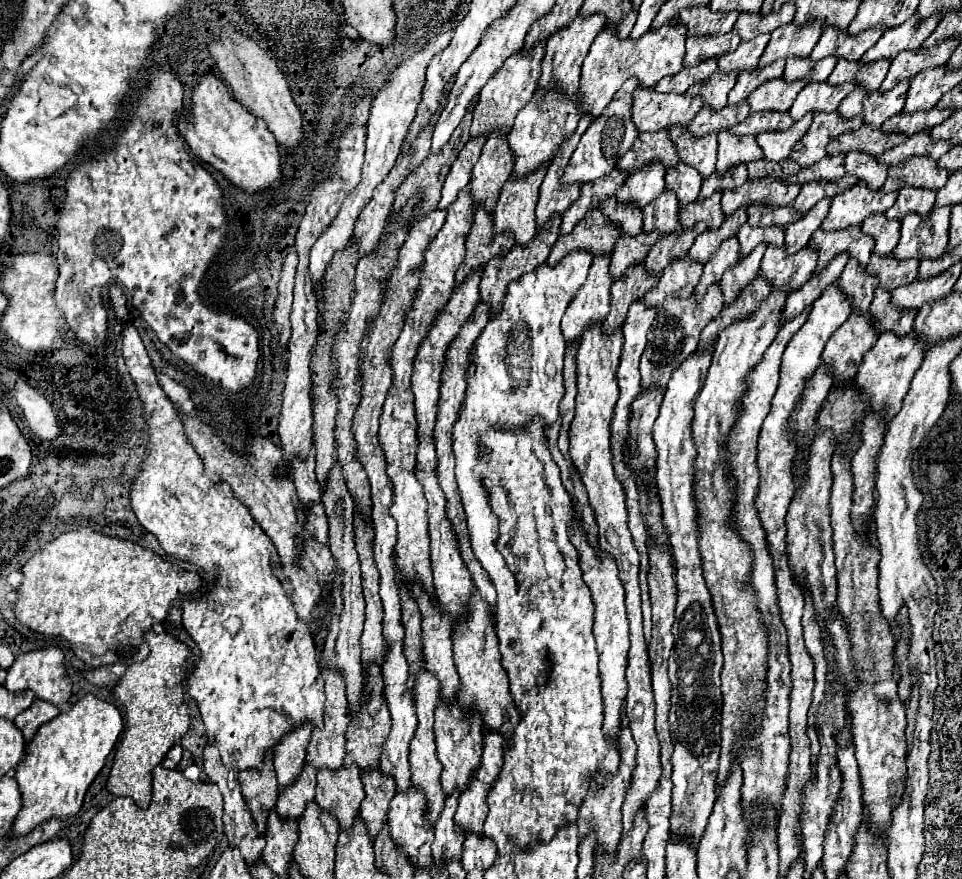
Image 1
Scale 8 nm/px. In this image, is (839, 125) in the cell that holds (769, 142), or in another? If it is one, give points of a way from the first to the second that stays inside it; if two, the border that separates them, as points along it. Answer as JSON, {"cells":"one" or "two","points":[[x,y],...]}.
{"cells":"two","points":[[788,160],[793,147],[809,131],[809,127],[812,125],[813,114]]}

